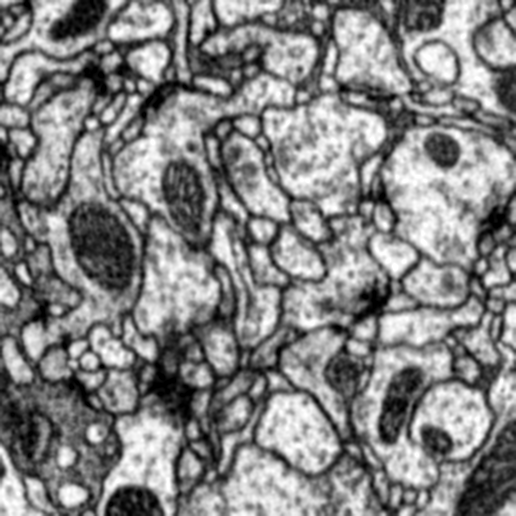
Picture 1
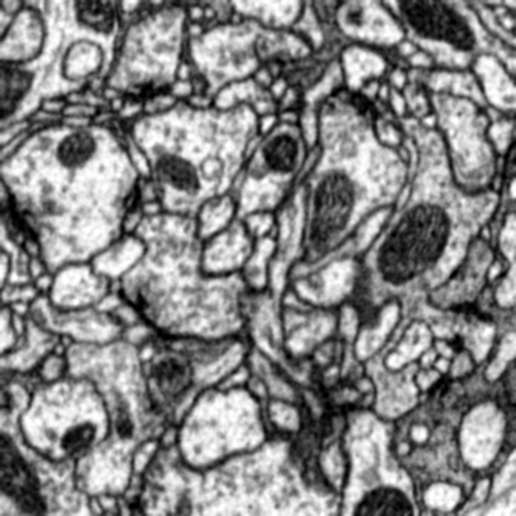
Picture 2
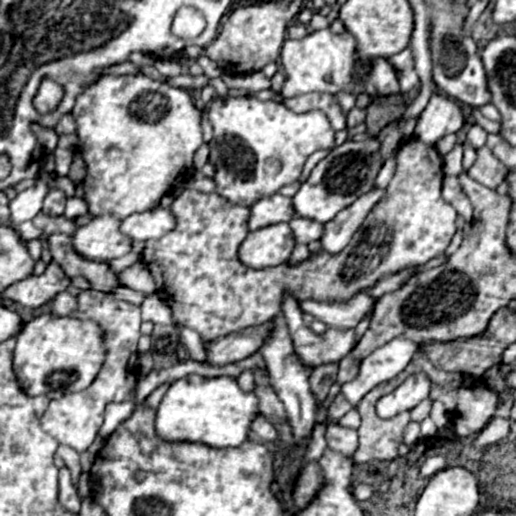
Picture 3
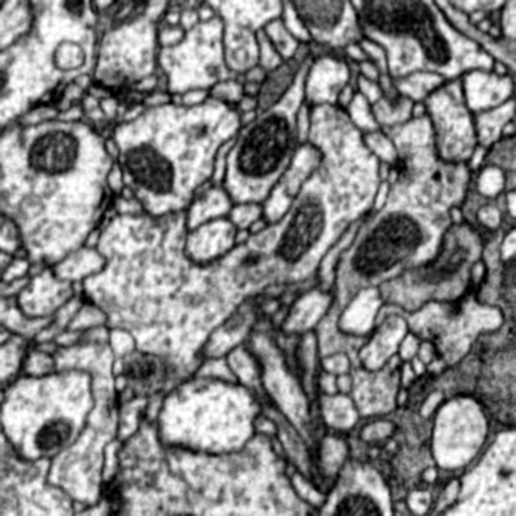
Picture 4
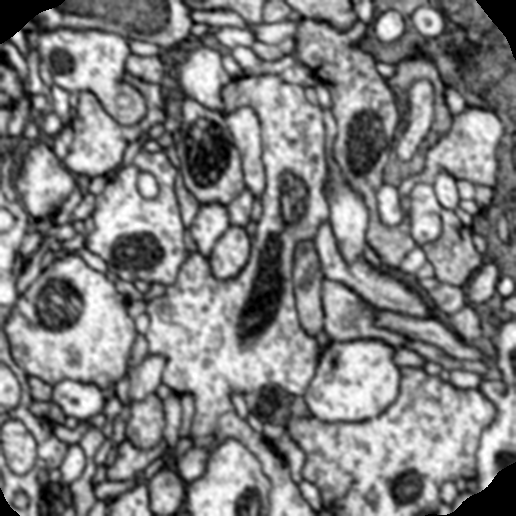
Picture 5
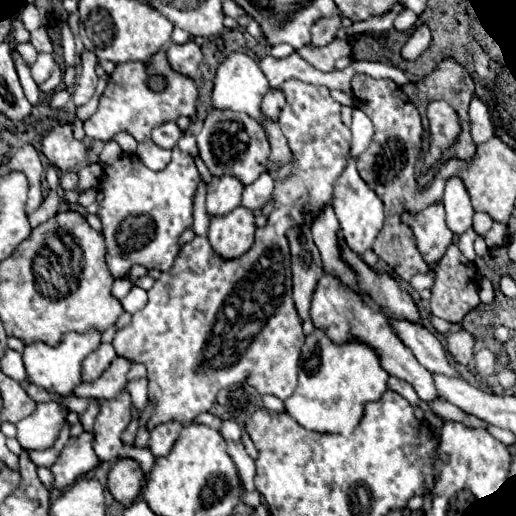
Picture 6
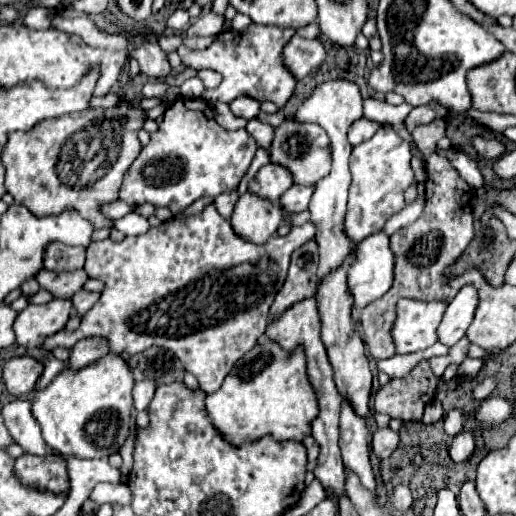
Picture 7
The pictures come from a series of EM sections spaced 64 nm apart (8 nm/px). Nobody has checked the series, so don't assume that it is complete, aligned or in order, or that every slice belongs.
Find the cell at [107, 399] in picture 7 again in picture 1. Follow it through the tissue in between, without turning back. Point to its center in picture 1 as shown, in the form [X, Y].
[450, 421]

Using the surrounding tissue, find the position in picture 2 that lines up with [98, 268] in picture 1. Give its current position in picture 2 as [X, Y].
[417, 268]

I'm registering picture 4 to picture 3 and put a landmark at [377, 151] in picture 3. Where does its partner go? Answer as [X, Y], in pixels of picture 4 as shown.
[281, 121]

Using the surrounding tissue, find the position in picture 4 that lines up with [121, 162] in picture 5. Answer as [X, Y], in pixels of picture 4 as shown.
[199, 94]

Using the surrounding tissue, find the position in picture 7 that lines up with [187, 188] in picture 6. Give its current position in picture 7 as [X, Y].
[237, 161]

